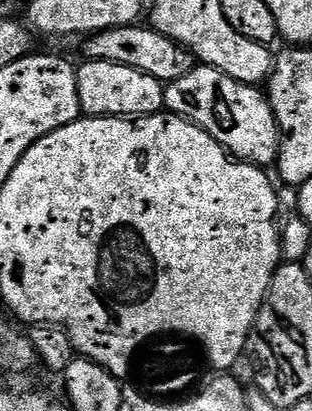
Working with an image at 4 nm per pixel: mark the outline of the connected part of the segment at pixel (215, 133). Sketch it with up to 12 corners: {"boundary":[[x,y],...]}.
{"boundary":[[194,66],[165,108],[230,157],[276,165],[281,129],[260,87]]}

